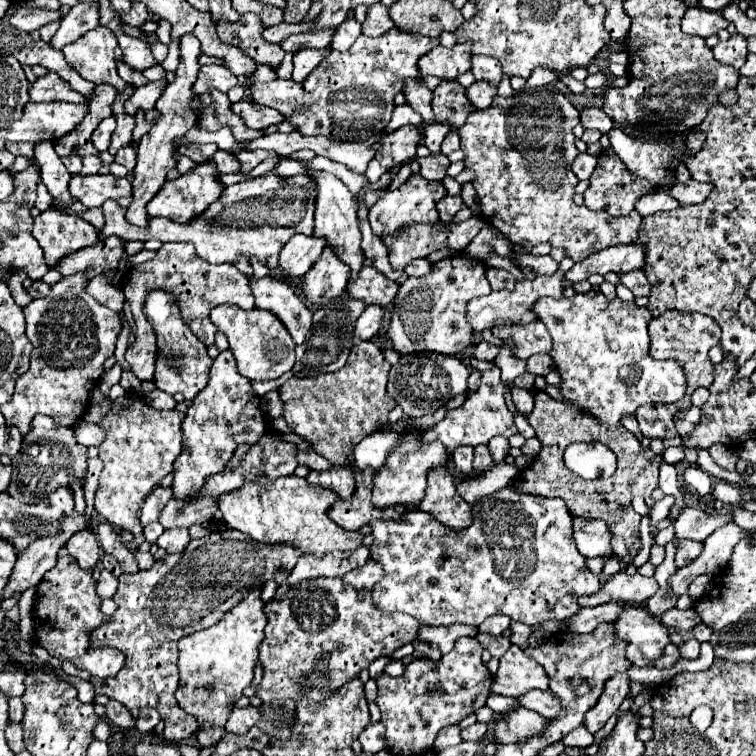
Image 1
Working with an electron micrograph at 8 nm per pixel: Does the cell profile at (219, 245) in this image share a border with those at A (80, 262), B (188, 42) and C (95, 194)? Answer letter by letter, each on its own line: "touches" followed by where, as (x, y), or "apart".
A: touches (111, 235)
B: touches (133, 224)
C: touches (110, 199)

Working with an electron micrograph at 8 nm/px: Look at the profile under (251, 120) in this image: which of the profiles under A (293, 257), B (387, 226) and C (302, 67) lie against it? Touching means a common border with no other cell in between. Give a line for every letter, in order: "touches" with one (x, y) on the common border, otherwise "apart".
A: apart
B: apart
C: apart

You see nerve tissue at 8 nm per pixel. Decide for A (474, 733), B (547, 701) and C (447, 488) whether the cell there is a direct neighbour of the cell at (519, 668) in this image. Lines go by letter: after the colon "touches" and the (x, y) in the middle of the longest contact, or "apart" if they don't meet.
A: apart
B: touches (533, 689)
C: apart

